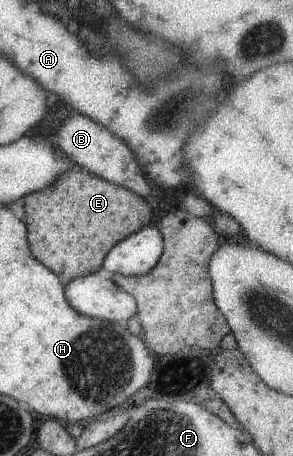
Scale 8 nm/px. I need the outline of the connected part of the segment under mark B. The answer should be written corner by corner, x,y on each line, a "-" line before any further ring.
73,115
73,117
65,119
65,123
57,129
52,141
55,141
53,145
65,153
71,161
75,161
77,165
85,167
87,171
99,175
101,179
107,179
125,189
131,189
141,198
149,195
149,183
143,177
141,165
135,161
129,145
125,145
117,135
113,135
113,131
109,131
101,123
97,123
85,115

